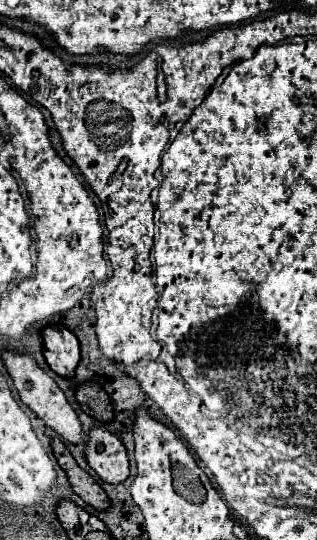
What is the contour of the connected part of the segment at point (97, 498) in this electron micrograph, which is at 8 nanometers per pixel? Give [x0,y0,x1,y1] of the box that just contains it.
[51,440,111,510]

